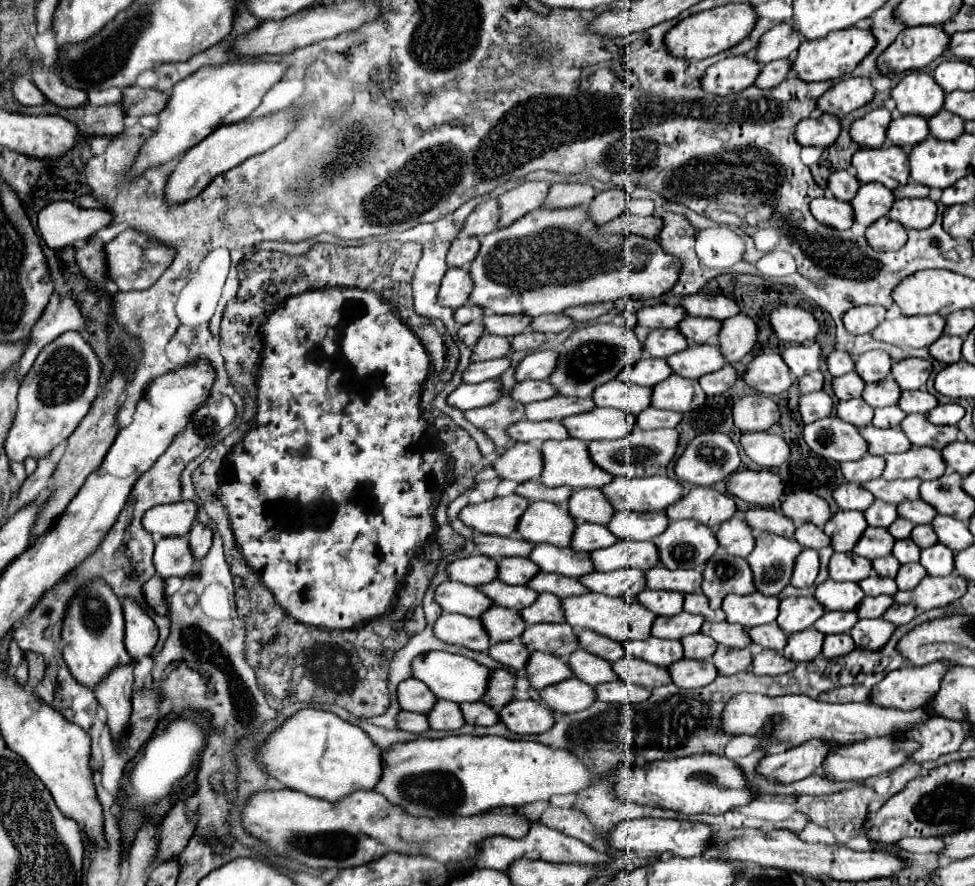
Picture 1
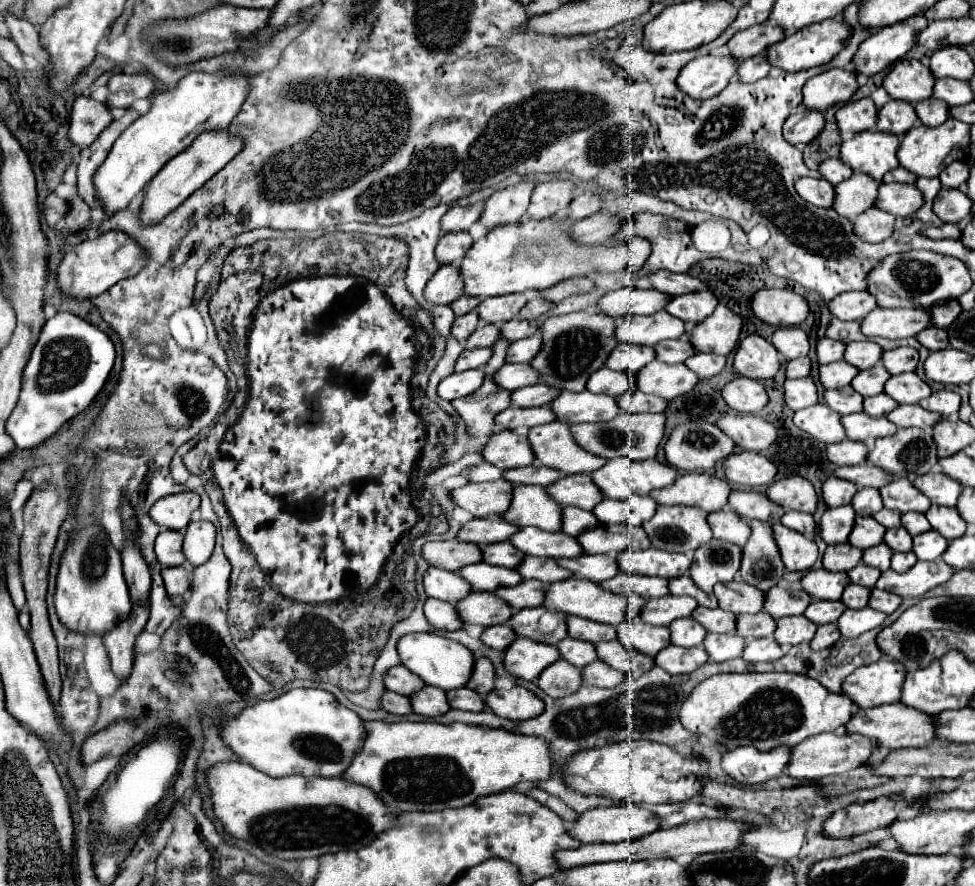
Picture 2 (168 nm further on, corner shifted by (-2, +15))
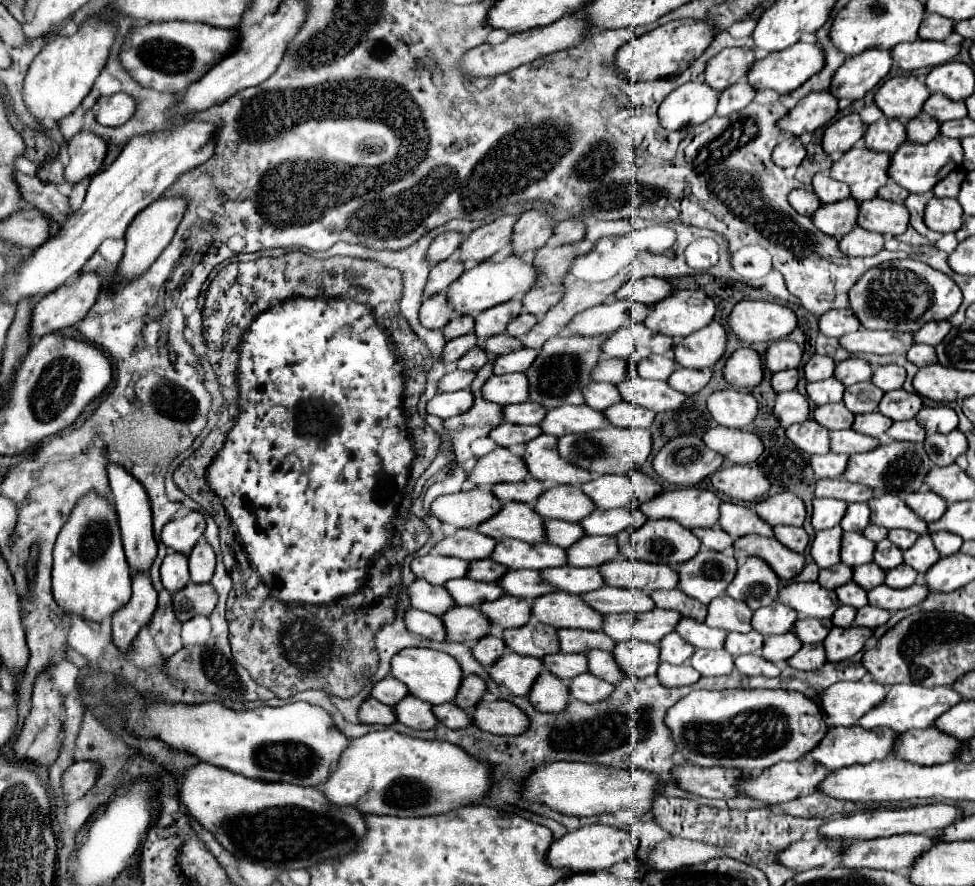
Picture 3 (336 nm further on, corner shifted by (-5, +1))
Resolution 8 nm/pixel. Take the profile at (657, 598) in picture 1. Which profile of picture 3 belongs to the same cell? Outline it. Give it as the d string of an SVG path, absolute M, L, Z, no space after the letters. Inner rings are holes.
M600 587L598 591L588 591L586 595L580 595L586 605L590 605L594 611L608 615L608 613L632 613L634 605L638 601L638 611L654 609L652 599L636 589L616 589L616 587Z

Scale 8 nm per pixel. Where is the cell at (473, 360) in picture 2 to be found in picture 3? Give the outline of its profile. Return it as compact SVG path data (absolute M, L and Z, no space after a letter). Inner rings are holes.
M450 371L446 373L440 381L438 381L438 391L440 393L448 393L448 391L460 391L460 389L468 389L472 379L474 379L474 371Z

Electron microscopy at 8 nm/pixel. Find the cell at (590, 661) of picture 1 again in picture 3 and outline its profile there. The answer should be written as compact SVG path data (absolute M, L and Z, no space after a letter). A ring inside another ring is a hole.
M550 653L542 659L544 667L556 675L558 679L572 679L580 673L586 673L588 671L588 665L586 665L586 655L584 653L578 653L578 655L566 655L566 653Z

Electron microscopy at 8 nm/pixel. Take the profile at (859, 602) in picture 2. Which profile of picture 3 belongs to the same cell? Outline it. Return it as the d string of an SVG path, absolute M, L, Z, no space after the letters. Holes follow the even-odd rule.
M840 605L834 615L832 615L832 625L838 625L838 627L850 627L852 621L854 621L854 615L856 615L856 609L854 607L848 607L848 605Z

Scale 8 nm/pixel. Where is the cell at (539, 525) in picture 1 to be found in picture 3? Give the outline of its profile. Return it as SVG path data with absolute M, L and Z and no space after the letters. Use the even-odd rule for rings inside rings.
M506 503L492 517L476 527L480 533L502 541L502 539L520 539L526 543L544 541L544 519L526 503Z

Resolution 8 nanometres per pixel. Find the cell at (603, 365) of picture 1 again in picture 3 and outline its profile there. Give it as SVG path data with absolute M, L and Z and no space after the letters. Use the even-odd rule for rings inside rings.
M556 335L544 343L540 355L534 359L530 369L526 371L528 377L528 399L532 403L540 403L546 409L554 409L566 403L582 405L582 389L590 383L590 371L594 363L598 363L602 351L602 341L606 335L598 337L576 337L576 335Z

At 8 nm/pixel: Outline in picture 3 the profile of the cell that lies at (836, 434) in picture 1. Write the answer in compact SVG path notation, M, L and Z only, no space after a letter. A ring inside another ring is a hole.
M806 419L802 423L790 425L786 429L786 437L802 451L814 455L824 455L830 451L830 439L828 439L828 429L820 427L814 419Z

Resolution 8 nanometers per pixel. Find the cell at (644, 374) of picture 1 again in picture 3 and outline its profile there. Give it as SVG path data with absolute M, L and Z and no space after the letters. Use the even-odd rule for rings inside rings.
M600 359L590 373L592 381L608 381L618 385L628 375L628 361L624 359Z

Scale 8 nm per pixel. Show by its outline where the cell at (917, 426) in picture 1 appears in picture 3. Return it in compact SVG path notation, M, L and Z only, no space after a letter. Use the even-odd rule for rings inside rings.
M910 419L910 421L896 421L886 431L886 435L896 439L896 441L914 441L914 443L920 443L920 441L924 441L926 431L916 423L916 419Z

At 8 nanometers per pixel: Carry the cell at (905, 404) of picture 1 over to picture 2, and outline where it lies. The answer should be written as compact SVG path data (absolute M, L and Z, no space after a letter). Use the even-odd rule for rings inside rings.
M903 373L893 375L891 381L887 381L885 393L891 395L897 403L919 403L921 399L931 395L931 389L915 373Z

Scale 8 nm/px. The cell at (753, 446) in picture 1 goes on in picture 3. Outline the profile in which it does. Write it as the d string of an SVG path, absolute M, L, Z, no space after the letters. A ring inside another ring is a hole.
M714 427L702 435L702 441L712 451L718 451L726 461L746 465L760 457L762 441L754 433L746 433L740 429Z

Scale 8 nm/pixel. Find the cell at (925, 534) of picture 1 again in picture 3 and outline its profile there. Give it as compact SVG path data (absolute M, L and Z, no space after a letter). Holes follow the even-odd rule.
M888 531L888 539L896 547L900 547L904 551L904 549L908 549L908 547L914 545L914 541L918 539L918 535L914 531Z

